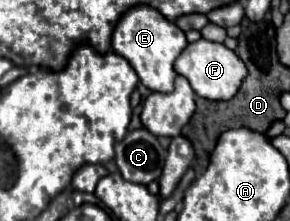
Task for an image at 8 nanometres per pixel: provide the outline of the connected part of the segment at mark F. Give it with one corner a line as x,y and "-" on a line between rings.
203,38
189,44
179,54
179,58
173,64
173,70
179,76
189,80
189,84
197,96
207,98
207,100
231,100
237,94
243,78
247,76
247,68
243,66
243,62
237,58
237,54
233,50
229,50
217,42
207,42

